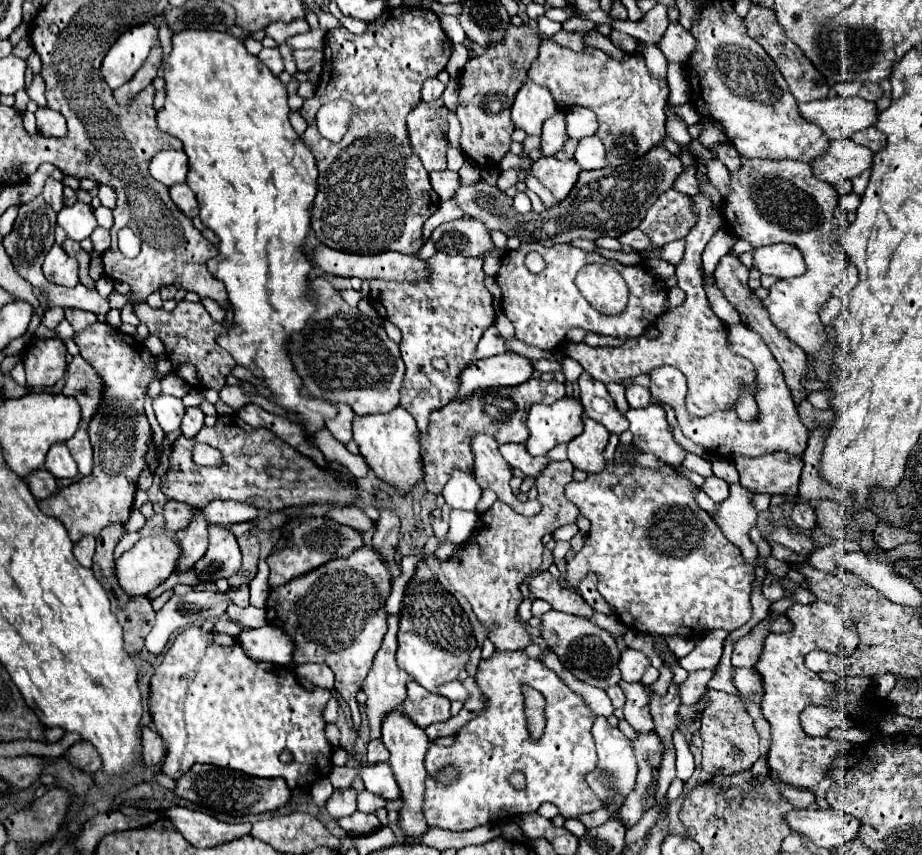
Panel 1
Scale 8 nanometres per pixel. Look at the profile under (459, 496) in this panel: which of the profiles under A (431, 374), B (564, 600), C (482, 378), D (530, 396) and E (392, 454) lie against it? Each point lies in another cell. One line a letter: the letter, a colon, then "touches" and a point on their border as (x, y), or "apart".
A: apart
B: apart
C: apart
D: touches (450, 474)
E: apart

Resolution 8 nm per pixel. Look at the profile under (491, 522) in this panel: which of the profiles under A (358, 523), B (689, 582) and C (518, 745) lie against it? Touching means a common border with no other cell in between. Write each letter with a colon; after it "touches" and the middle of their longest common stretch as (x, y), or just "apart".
A: apart
B: touches (569, 500)
C: touches (508, 650)

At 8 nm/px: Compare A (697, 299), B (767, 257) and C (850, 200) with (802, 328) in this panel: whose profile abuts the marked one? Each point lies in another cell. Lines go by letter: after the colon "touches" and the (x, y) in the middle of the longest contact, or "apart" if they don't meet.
A: touches (723, 216)
B: touches (801, 254)
C: touches (840, 206)

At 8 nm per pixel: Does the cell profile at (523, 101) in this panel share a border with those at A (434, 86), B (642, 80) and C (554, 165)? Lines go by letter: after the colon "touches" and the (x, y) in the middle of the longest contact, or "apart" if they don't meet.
A: apart
B: touches (545, 87)
C: apart

